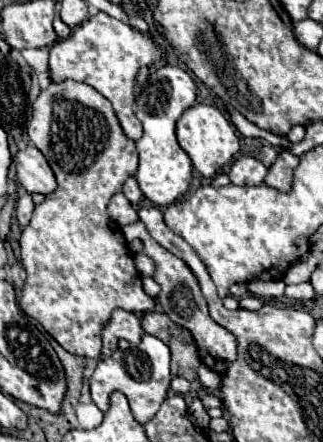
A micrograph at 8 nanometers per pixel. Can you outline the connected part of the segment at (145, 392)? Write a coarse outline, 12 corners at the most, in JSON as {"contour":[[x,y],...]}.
{"contour":[[143,333],[119,341],[89,379],[93,403],[109,409],[121,391],[141,425],[171,383],[169,347]]}

